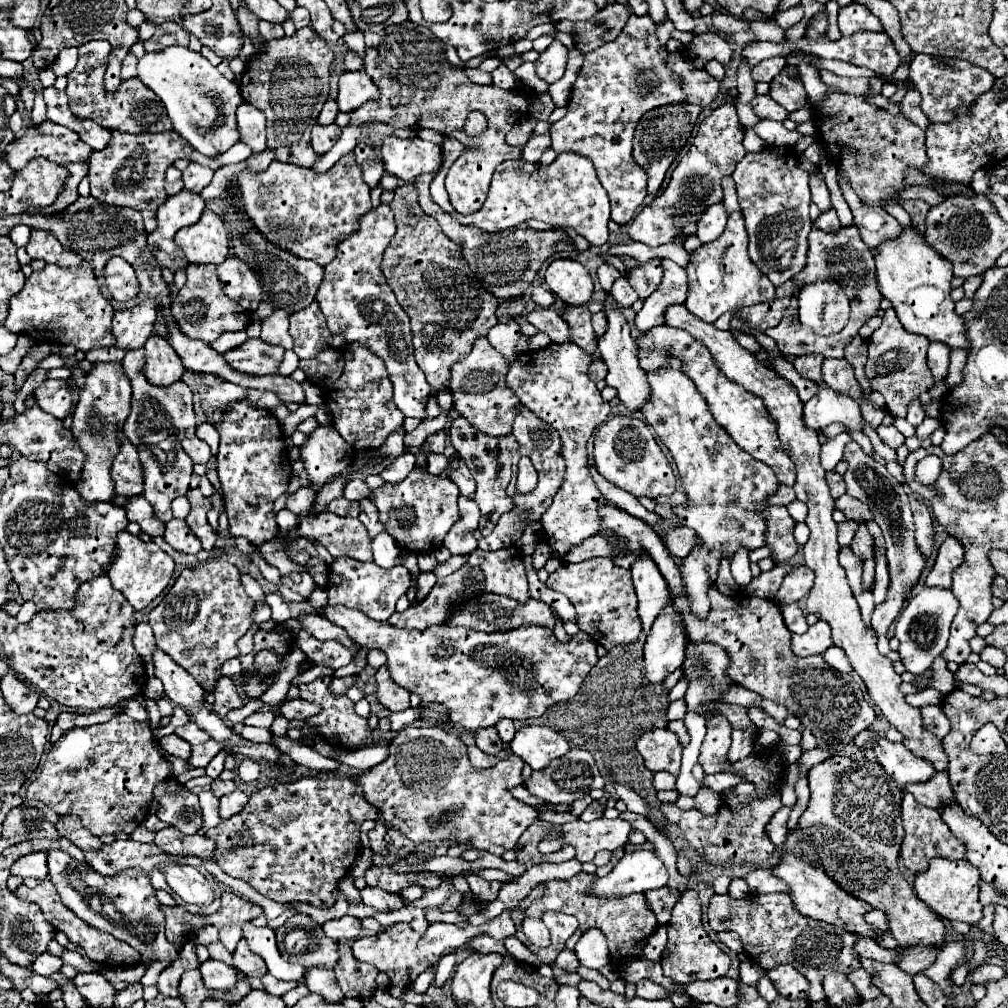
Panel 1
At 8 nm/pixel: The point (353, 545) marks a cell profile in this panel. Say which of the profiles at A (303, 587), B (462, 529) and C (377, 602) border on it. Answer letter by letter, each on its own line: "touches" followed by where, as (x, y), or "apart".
A: apart
B: apart
C: touches (353, 558)

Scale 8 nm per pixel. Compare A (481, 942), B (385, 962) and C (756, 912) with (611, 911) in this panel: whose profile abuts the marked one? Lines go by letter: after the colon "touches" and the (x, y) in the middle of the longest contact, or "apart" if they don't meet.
A: apart
B: touches (537, 899)
C: apart

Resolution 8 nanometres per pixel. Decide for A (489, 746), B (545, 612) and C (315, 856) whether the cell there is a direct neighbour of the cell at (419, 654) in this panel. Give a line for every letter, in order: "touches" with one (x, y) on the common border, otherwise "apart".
A: touches (484, 727)
B: touches (531, 624)
C: apart

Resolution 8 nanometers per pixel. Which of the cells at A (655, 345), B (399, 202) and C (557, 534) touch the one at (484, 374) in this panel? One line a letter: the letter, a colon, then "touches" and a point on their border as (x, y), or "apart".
A: apart
B: touches (461, 359)
C: touches (507, 368)

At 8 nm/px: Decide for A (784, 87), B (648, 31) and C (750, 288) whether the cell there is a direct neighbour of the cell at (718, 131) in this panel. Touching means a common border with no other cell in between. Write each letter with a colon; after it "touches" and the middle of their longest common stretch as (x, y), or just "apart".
A: apart
B: touches (634, 215)
C: touches (721, 186)

